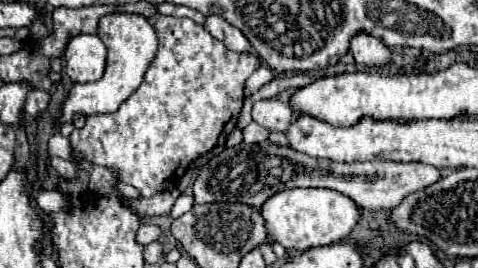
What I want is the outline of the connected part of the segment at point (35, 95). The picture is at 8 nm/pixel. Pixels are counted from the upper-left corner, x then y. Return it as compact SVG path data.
M34 88L34 90L32 90L28 96L26 96L24 108L26 108L26 110L30 110L30 114L32 114L32 116L38 116L38 114L42 114L42 112L46 110L48 100L50 100L48 92Z

